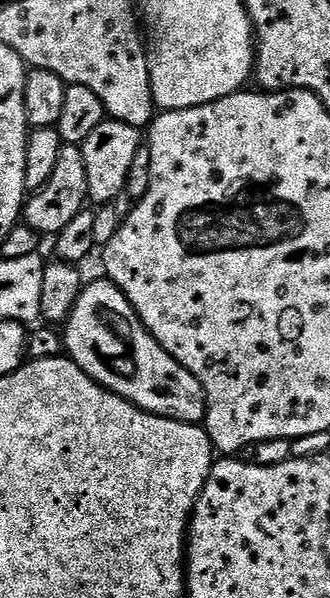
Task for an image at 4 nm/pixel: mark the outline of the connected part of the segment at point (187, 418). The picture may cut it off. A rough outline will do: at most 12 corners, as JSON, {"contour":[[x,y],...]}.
{"contour":[[106,278],[86,285],[65,352],[113,394],[202,425],[207,395]]}

